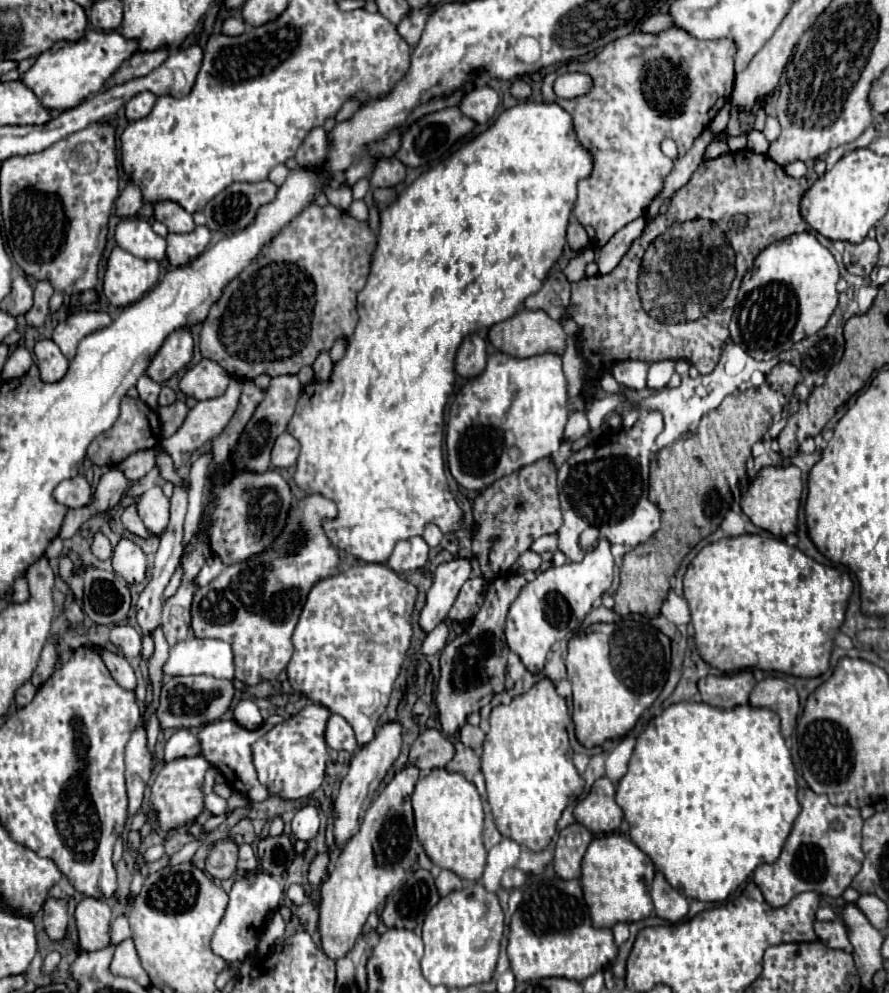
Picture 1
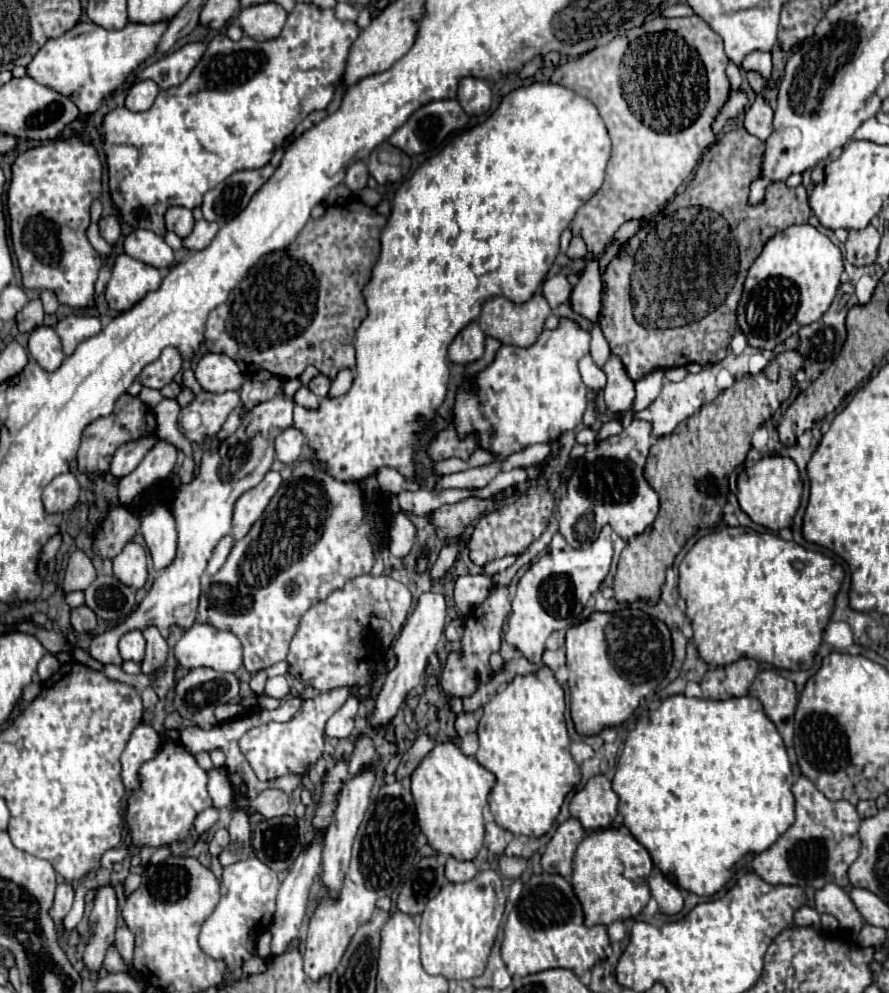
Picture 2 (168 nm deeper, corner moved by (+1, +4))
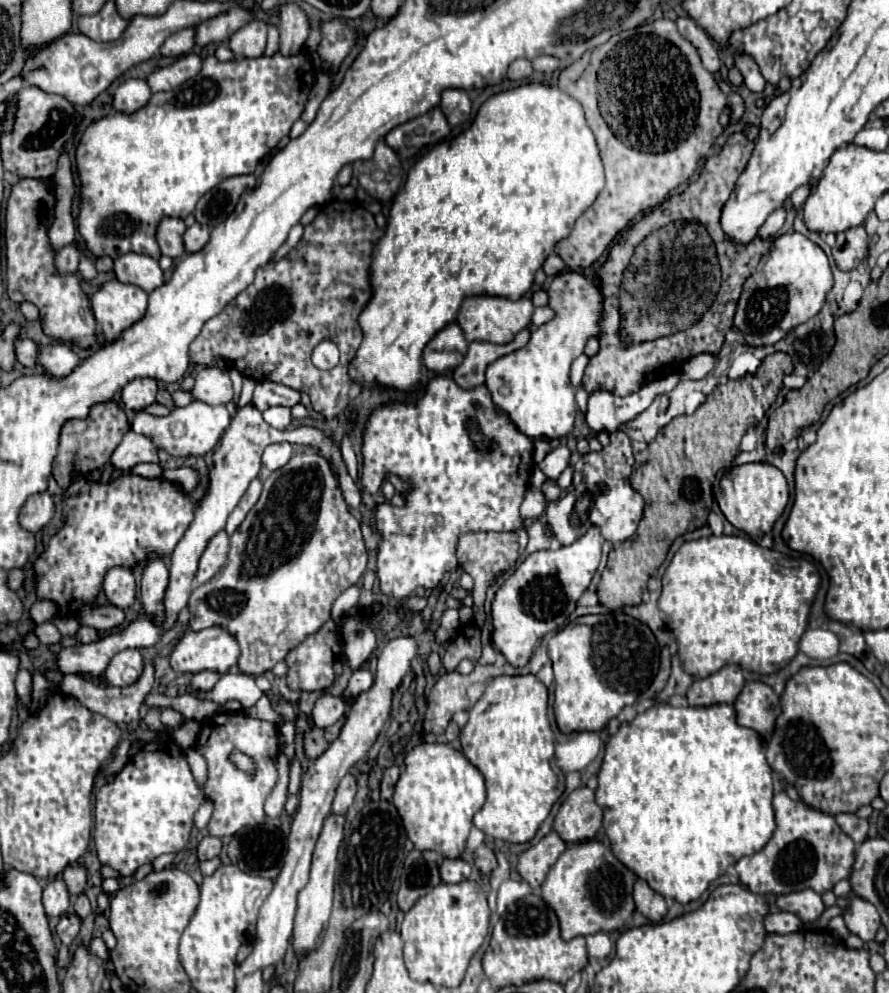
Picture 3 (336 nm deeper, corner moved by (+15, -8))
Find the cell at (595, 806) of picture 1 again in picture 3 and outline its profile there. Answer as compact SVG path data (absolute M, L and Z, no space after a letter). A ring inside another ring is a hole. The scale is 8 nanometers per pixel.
M586 786L576 788L560 806L556 818L554 818L554 830L564 842L582 842L596 836L598 828L602 826L602 808L594 800L594 792Z

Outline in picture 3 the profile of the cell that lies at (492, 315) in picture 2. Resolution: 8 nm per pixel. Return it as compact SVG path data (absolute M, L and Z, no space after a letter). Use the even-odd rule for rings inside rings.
M468 296L460 304L456 322L464 330L468 342L480 340L480 342L492 342L492 344L506 344L516 336L516 332L520 332L530 324L532 312L534 312L534 306L528 296L522 296L520 300L508 300L500 296Z

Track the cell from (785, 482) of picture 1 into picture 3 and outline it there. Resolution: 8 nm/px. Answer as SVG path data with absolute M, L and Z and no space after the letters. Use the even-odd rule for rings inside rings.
M752 462L752 464L740 464L732 466L728 472L724 486L722 486L722 498L720 498L720 510L724 512L726 520L746 532L750 538L758 540L764 534L768 534L774 526L774 522L780 518L788 504L788 484L784 474L766 462Z

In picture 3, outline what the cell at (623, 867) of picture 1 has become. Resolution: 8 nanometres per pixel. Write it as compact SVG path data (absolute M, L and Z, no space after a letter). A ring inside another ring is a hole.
M588 840L564 850L542 882L542 898L552 906L560 920L562 938L572 940L576 936L620 930L626 918L634 912L634 882L636 874L628 870L610 848L598 840Z

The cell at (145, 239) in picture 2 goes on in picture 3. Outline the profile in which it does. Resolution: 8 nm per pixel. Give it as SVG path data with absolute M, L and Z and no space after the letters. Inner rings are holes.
M124 254L114 260L114 274L122 284L134 284L146 294L164 284L164 272L154 258L144 254Z

